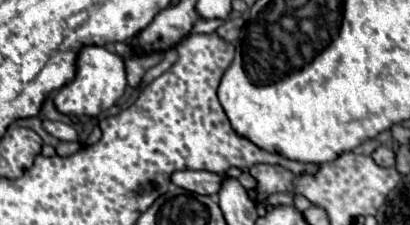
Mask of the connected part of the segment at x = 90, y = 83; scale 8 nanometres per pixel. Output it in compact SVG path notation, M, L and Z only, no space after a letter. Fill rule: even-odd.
M90 45L78 53L76 67L78 67L76 77L68 85L64 85L54 97L54 103L60 113L96 117L96 115L108 111L124 95L126 85L128 85L126 83L126 65L118 53L108 51L106 47Z

